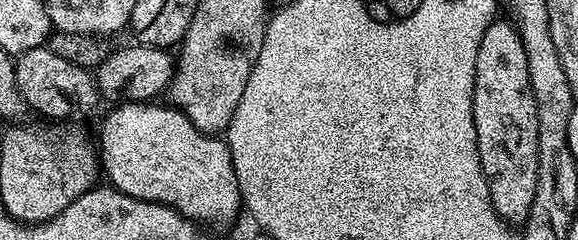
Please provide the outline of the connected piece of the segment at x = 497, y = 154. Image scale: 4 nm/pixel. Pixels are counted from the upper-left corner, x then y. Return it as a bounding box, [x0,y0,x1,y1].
[472,20,538,224]

